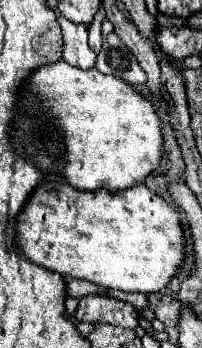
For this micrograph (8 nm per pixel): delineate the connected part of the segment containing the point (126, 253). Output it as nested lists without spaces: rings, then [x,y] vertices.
[[[44,180],[18,214],[16,230],[16,248],[32,262],[68,278],[84,278],[98,286],[124,292],[150,294],[166,288],[186,258],[178,210],[144,184],[116,192],[84,192],[68,186],[68,182]]]

